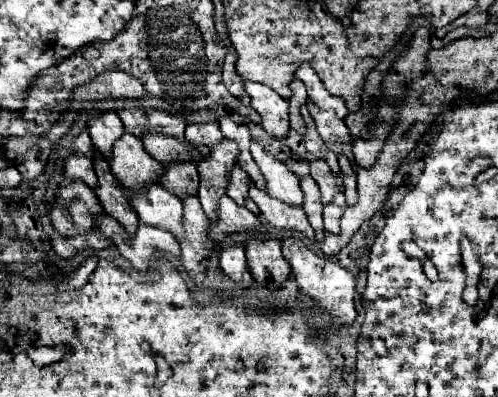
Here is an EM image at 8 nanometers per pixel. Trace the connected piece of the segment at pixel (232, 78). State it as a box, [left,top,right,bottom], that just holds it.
[223,40,249,106]

